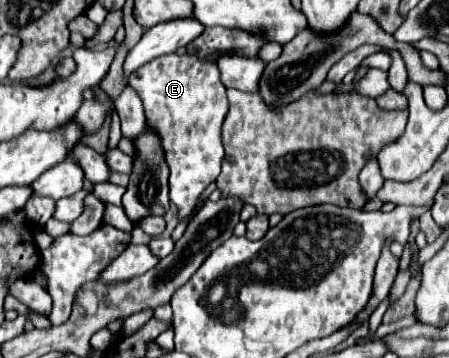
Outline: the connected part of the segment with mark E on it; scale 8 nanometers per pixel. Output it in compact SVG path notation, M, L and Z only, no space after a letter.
M167 53L161 57L151 59L147 65L139 67L127 77L127 85L137 91L137 95L143 101L145 119L149 129L159 137L165 161L169 165L169 195L171 201L179 207L179 219L187 217L199 195L207 189L209 183L213 183L221 173L221 161L223 161L223 141L221 141L221 125L229 109L225 87L219 79L219 69L215 61L199 59L191 53Z

